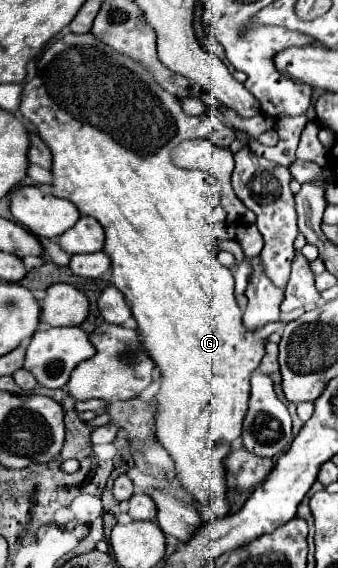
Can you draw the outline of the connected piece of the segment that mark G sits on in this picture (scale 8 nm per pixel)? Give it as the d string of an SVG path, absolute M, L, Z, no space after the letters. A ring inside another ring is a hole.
M67 33L67 35L63 35L61 39L57 39L55 43L51 43L45 51L43 51L43 55L41 55L41 59L37 61L37 75L33 77L33 79L29 79L27 83L25 83L25 87L23 87L23 93L21 93L21 105L19 105L19 113L33 125L33 129L37 131L37 135L49 145L49 149L51 149L51 153L53 153L53 167L51 167L51 175L53 175L53 183L51 183L51 187L49 187L49 191L53 193L53 195L57 195L57 197L63 197L63 199L69 199L71 203L75 203L75 207L81 211L81 215L91 215L91 217L95 217L101 225L103 225L103 229L105 229L105 245L103 245L103 251L109 255L109 259L111 259L111 269L113 269L113 279L111 279L111 283L125 295L125 301L129 303L129 307L131 307L131 311L133 311L133 317L137 319L137 329L139 329L139 335L143 337L143 345L145 345L145 349L147 349L147 353L151 355L151 359L155 361L155 365L157 365L157 373L163 377L163 383L161 383L161 389L157 391L157 395L155 395L155 433L157 433L157 441L169 451L169 455L173 457L173 461L175 461L175 473L177 473L177 479L179 479L179 483L185 487L185 489L189 489L189 493L201 503L201 505L205 505L205 507L211 507L211 511L213 511L213 515L215 517L225 517L227 513L229 513L229 503L227 503L227 491L225 491L225 467L223 467L223 459L229 455L229 451L231 451L231 443L233 443L233 439L237 439L239 435L241 435L241 425L243 425L243 417L245 417L245 411L247 411L247 401L249 401L249 379L251 379L251 373L259 367L259 363L261 363L261 357L265 354L265 339L273 333L273 331L283 331L285 325L288 322L279 321L273 322L269 325L269 329L259 329L259 331L247 331L245 329L245 325L243 325L243 309L237 305L237 301L235 301L235 295L233 295L233 285L235 285L235 281L233 281L233 275L231 275L231 269L236 263L235 257L233 254L225 251L221 251L219 249L219 231L217 231L217 225L219 223L227 223L227 225L231 225L229 221L226 219L226 212L221 206L220 203L220 195L219 197L215 197L212 195L212 191L207 186L207 181L211 179L205 171L199 171L199 169L193 169L190 171L188 169L181 169L181 167L177 167L177 165L173 165L173 161L171 161L171 151L181 143L181 141L187 141L187 139L197 139L197 137L201 137L201 139L209 139L209 141L213 141L215 145L219 145L219 147L229 147L229 143L235 139L235 131L231 129L231 127L227 127L227 125L223 125L217 117L213 117L213 115L199 115L199 117L191 117L191 115L187 115L187 113L183 113L183 109L181 109L181 103L179 103L179 99L177 97L173 97L171 93L165 93L155 81L153 81L153 77L137 63L137 61L133 61L131 57L127 57L127 55L123 55L123 53L117 53L115 49L109 49L107 45L103 45L101 41L97 41L91 33L85 33L85 35L73 35L73 33Z

